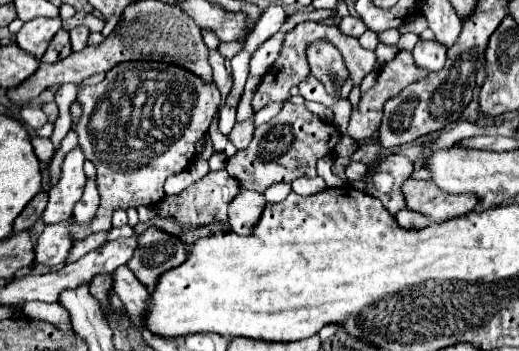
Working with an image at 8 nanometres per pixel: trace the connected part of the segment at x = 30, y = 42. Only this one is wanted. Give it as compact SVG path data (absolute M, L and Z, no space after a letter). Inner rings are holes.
M32 19L24 23L24 27L16 35L16 43L22 51L34 55L36 59L42 59L44 51L48 49L50 39L56 35L56 31L62 27L60 19Z

